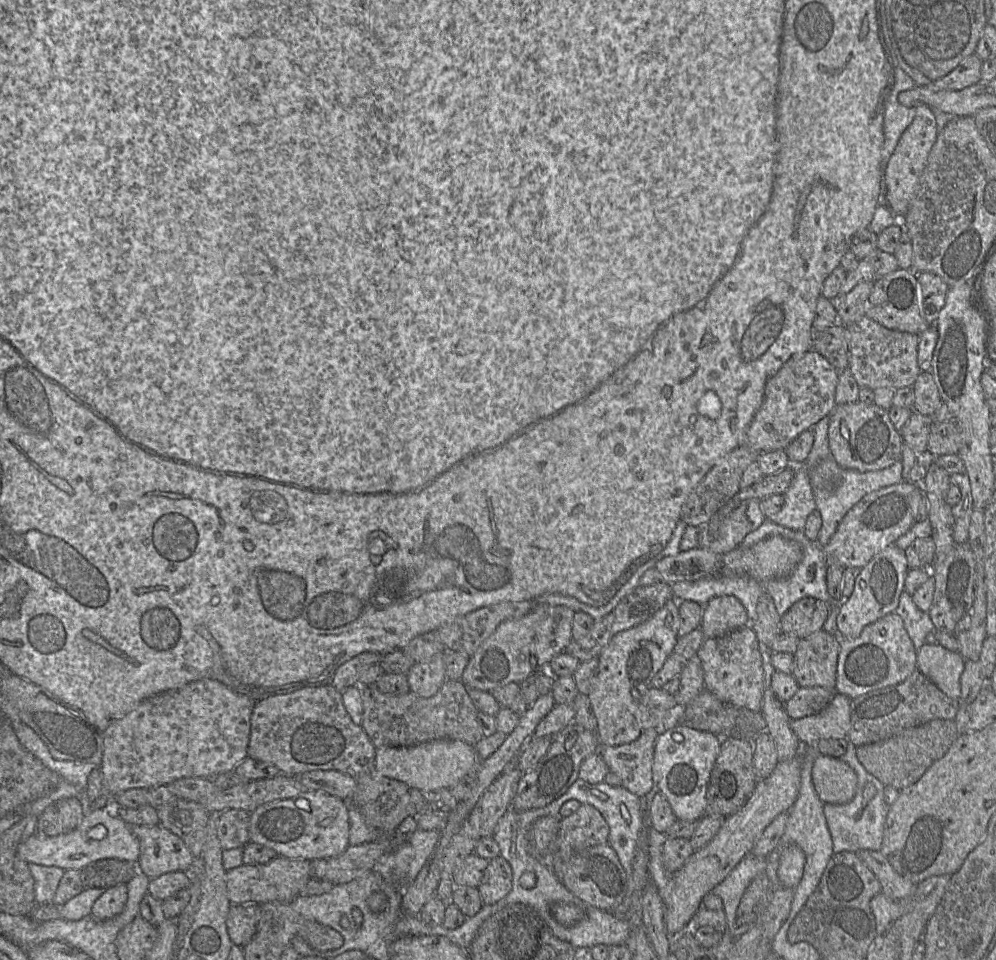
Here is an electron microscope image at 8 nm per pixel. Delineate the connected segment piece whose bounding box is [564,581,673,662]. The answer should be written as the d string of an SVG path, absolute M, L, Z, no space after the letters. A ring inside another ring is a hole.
M659 581L647 586L639 585L627 594L611 612L595 621L587 635L578 639L571 639L564 651L576 657L580 662L598 657L615 634L645 622L672 598L672 587L667 582Z

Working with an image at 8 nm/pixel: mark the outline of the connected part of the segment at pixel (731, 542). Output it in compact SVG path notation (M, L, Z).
M756 498L746 499L738 503L726 517L716 517L715 514L707 523L698 526L698 546L717 555L738 547L745 536L766 519L760 501Z

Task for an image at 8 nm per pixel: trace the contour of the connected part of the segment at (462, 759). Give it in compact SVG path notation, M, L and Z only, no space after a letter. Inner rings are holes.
M438 739L413 746L376 748L375 771L380 775L404 782L423 793L450 789L465 776L475 772L479 757L475 746L461 740Z

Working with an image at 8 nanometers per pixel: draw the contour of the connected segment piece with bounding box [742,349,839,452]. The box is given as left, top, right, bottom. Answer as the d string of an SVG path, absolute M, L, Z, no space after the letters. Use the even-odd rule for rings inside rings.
M808 350L786 361L778 372L769 378L765 385L764 398L755 413L742 445L757 452L768 452L786 447L803 431L812 429L824 416L830 415L835 407L835 390L839 371L815 350Z

